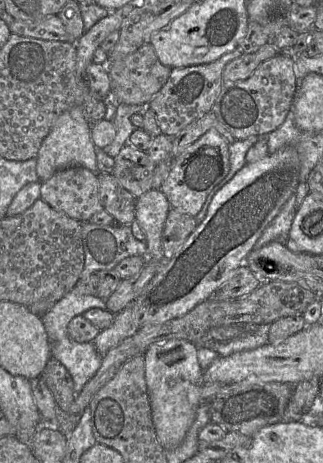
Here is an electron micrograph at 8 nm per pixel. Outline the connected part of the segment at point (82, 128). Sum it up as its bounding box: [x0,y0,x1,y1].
[36,106,97,182]

